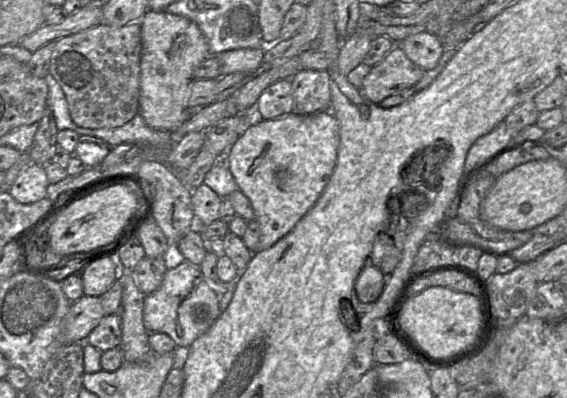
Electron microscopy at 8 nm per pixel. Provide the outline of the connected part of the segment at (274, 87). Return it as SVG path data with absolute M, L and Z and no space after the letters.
M281 79L267 87L254 107L256 117L270 120L294 111L293 89L290 79Z

